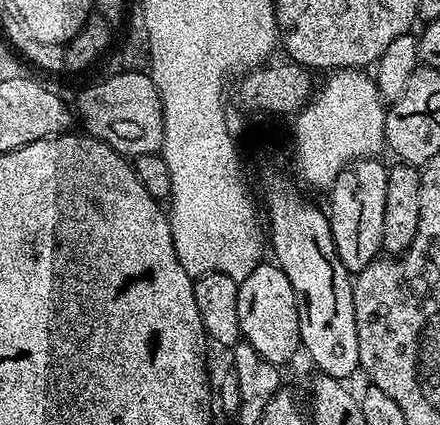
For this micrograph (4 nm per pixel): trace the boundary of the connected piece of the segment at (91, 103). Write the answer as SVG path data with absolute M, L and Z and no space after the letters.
M120 70L117 76L102 81L100 85L90 85L77 98L76 104L74 100L74 108L79 123L80 120L84 123L83 131L87 135L99 137L125 158L135 158L163 149L164 119L160 92L147 71Z

